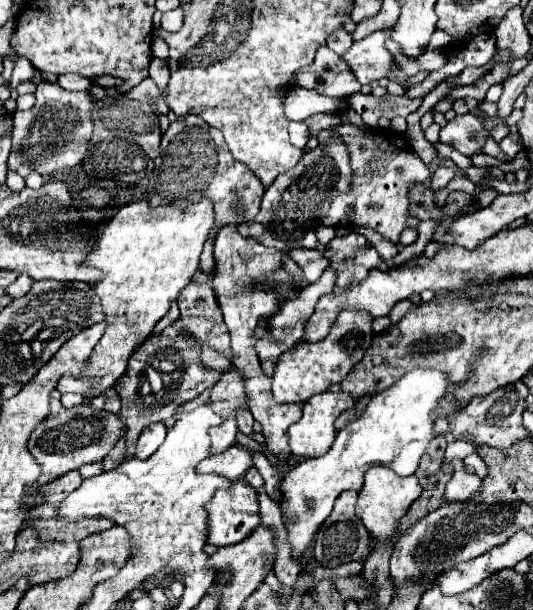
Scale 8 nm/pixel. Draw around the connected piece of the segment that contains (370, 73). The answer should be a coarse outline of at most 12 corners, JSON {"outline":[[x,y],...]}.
{"outline":[[389,30],[355,42],[341,58],[361,84],[395,72],[385,52]]}

